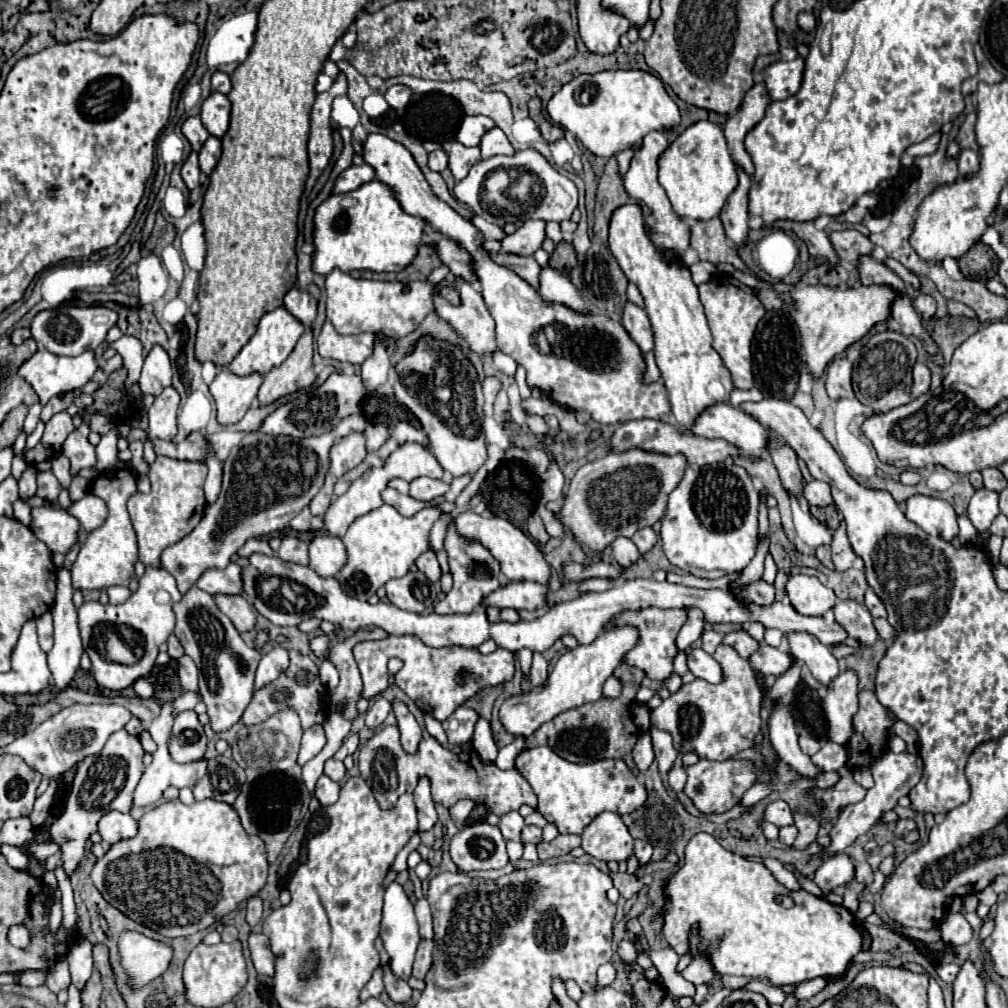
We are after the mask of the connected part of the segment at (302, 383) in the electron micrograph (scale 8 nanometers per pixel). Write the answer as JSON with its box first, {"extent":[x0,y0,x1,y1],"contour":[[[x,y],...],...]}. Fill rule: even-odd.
{"extent":[259,327,317,405],"contour":[[[307,327],[291,355],[279,367],[273,367],[269,373],[265,373],[263,385],[259,389],[259,403],[269,405],[283,395],[289,395],[301,387],[309,387],[315,377],[317,375],[313,373],[313,331],[311,327]]]}

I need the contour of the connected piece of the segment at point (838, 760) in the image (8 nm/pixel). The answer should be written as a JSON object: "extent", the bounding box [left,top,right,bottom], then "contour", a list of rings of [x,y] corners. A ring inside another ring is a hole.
{"extent":[811,741,849,771],"contour":[[[825,741],[821,751],[817,755],[811,757],[813,763],[817,763],[817,767],[821,767],[823,771],[839,771],[841,767],[847,765],[847,759],[849,759],[849,753],[843,745],[837,745],[833,741]]]}

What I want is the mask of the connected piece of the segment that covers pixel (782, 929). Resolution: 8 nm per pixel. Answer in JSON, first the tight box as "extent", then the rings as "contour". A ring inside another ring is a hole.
{"extent":[663,833,863,985],"contour":[[[697,833],[687,849],[685,863],[679,867],[675,875],[667,881],[667,911],[663,915],[663,937],[667,943],[679,953],[689,951],[689,929],[699,923],[701,943],[699,951],[711,955],[711,963],[719,975],[743,975],[751,979],[771,981],[771,985],[799,985],[803,981],[815,977],[839,977],[845,973],[851,959],[861,951],[863,935],[855,925],[855,917],[843,907],[827,903],[821,897],[815,897],[807,891],[789,891],[773,877],[773,873],[757,861],[747,861],[737,853],[725,851],[713,835]],[[789,895],[793,899],[793,907],[785,909],[777,897]]]}

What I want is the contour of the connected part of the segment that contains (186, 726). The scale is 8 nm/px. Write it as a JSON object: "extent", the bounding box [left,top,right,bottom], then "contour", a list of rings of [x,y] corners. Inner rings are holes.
{"extent":[169,711,207,763],"contour":[[[183,711],[175,717],[169,737],[169,753],[177,763],[191,763],[203,759],[207,751],[207,735],[195,711]]]}

